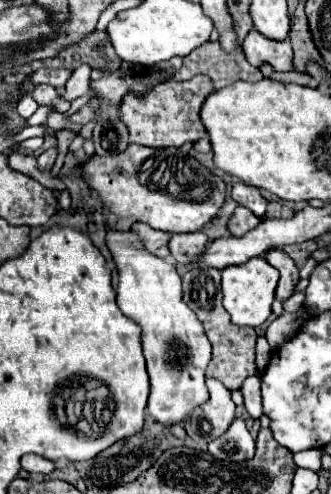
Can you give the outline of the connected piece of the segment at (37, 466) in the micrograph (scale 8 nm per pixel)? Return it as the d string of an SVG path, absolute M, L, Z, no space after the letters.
M25 454L25 456L21 458L21 466L23 466L27 472L31 472L31 474L51 474L51 472L57 468L55 462L47 460L47 458L39 456L39 454Z

